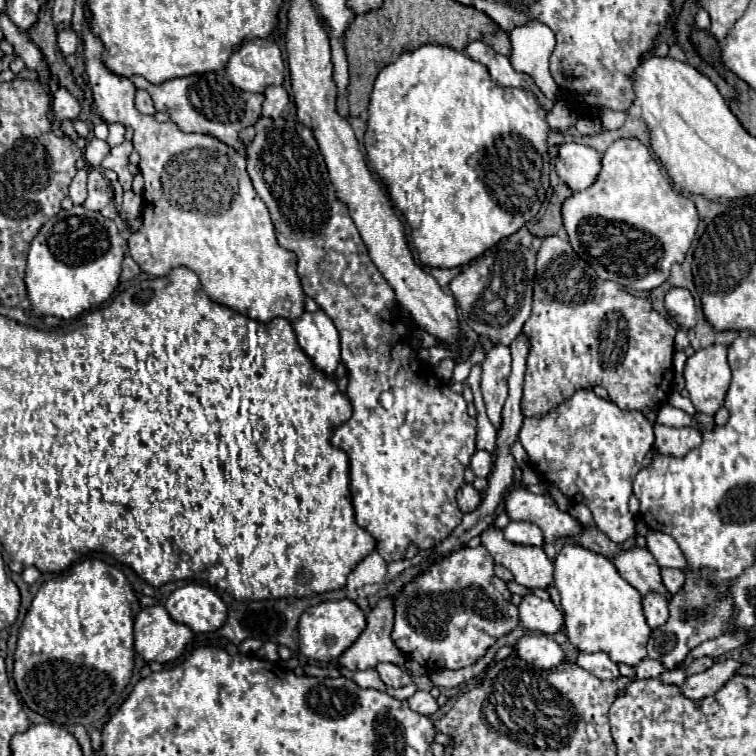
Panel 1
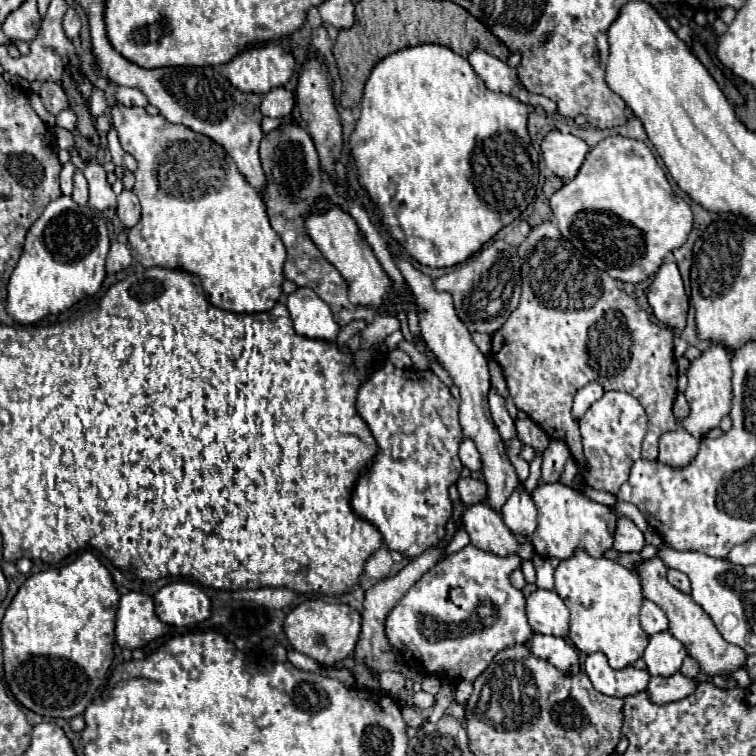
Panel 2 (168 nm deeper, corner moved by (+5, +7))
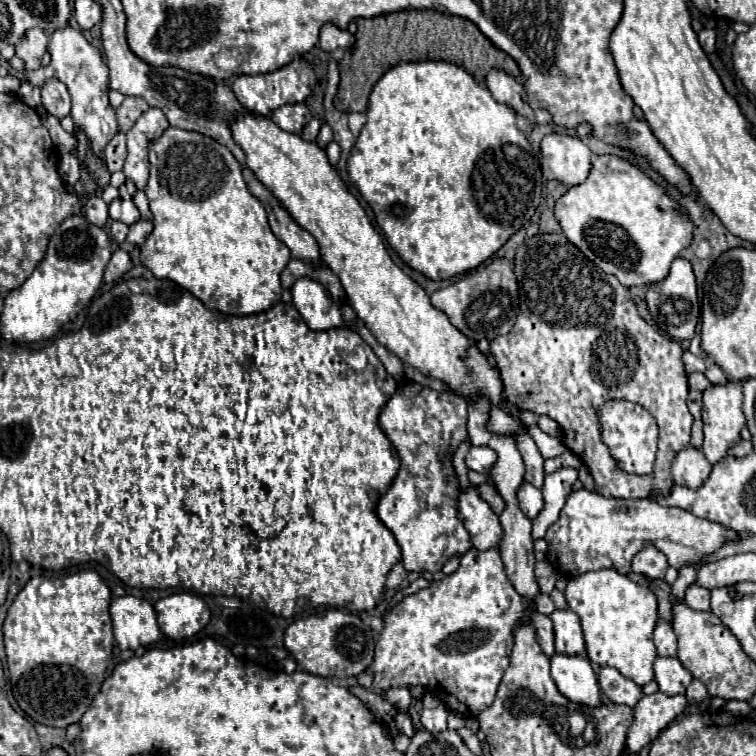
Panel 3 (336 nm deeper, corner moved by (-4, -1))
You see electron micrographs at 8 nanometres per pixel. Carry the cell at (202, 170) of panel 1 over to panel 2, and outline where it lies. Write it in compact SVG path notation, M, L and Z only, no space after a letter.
M115 105L111 117L123 149L139 161L133 193L139 197L143 213L141 221L129 229L127 235L133 259L143 267L183 269L197 275L209 303L219 309L233 313L269 311L281 297L283 263L287 253L283 241L269 223L265 201L243 179L243 175L239 175L225 149L207 135L195 133L185 125L173 125L161 115L153 117L145 113L143 107Z

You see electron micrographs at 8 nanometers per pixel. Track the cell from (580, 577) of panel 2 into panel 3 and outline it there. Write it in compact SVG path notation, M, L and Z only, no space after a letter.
M600 569L572 577L566 585L568 607L578 613L582 621L588 659L600 667L616 667L624 677L638 685L646 685L654 679L652 663L656 659L656 647L652 631L658 621L656 597L648 587L642 587L618 573L616 569Z

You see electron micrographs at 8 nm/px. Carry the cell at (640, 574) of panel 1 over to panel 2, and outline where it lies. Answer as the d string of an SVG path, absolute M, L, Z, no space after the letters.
M655 557L651 561L643 561L643 565L639 567L639 577L641 577L641 585L643 585L643 595L645 599L653 601L655 605L659 605L665 613L667 613L667 619L669 619L669 633L679 639L689 657L693 657L701 671L707 673L707 675L731 675L735 671L739 671L745 661L747 661L747 653L741 649L741 647L735 647L731 643L727 643L721 633L717 631L715 623L709 619L709 615L703 611L703 607L699 607L691 595L687 593L681 593L679 589L675 589L669 581L667 581L667 565Z

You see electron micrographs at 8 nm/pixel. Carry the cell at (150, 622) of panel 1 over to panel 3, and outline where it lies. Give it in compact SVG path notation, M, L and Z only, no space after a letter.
M132 595L116 597L112 599L110 615L116 645L122 651L148 647L164 637L156 623L156 611L152 611L152 603L148 603L146 599Z

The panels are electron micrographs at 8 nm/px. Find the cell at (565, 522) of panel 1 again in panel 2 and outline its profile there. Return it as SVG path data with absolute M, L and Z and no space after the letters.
M563 483L541 485L533 489L531 495L537 505L537 541L533 541L533 547L541 557L571 559L577 547L591 557L603 557L605 551L613 549L613 535L619 521L619 515L613 507L595 503L585 493Z

